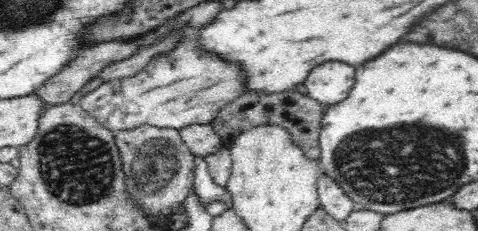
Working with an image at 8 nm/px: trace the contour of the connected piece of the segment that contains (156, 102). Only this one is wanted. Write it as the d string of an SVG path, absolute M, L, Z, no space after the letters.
M187 34L169 53L155 56L137 75L103 83L82 96L79 105L113 132L144 124L177 130L187 125L212 124L226 105L248 92L248 74L242 69L246 69L242 64L226 62L216 52L206 52L195 34Z

